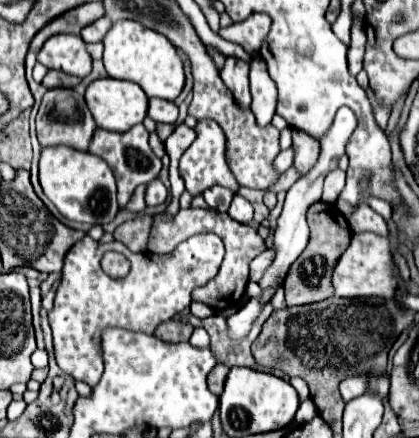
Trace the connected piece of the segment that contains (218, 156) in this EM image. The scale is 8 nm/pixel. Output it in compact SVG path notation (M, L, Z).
M200 120L198 122L196 140L180 158L180 176L182 176L190 196L198 196L206 188L212 188L216 184L220 184L232 192L238 192L240 184L236 182L236 178L228 166L228 158L226 158L226 134L218 126L218 122L214 122L214 120Z

